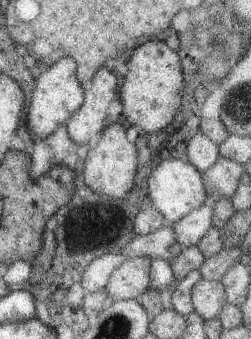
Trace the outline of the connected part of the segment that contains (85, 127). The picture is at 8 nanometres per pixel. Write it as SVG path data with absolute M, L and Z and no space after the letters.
M105 66L94 72L84 87L83 102L66 120L68 139L73 143L86 143L92 136L98 136L106 126L106 111L116 94L116 78Z

